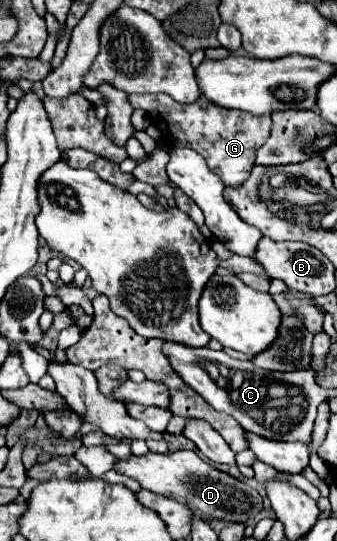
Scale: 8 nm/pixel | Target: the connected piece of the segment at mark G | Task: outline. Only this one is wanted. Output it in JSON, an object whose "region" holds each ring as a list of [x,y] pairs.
{"region":[[[131,94],[127,100],[133,108],[141,108],[149,116],[151,124],[161,130],[173,148],[191,148],[199,152],[227,186],[241,186],[249,178],[257,148],[265,144],[271,130],[269,116],[227,110],[217,104],[209,104],[205,96],[199,96],[193,104],[179,104],[167,94]]]}

